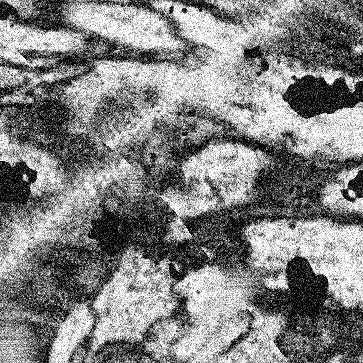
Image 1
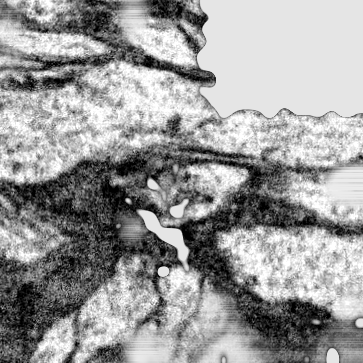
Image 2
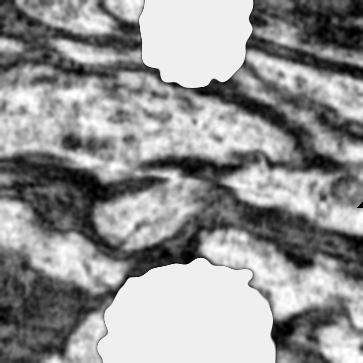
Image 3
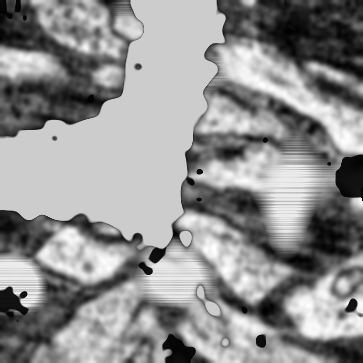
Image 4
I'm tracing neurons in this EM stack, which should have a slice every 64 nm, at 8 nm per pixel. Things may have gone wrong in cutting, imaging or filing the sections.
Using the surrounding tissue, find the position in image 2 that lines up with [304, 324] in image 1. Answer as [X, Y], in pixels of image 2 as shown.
[303, 332]

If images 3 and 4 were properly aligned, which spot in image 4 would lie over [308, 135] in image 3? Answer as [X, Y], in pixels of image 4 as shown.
[330, 124]

